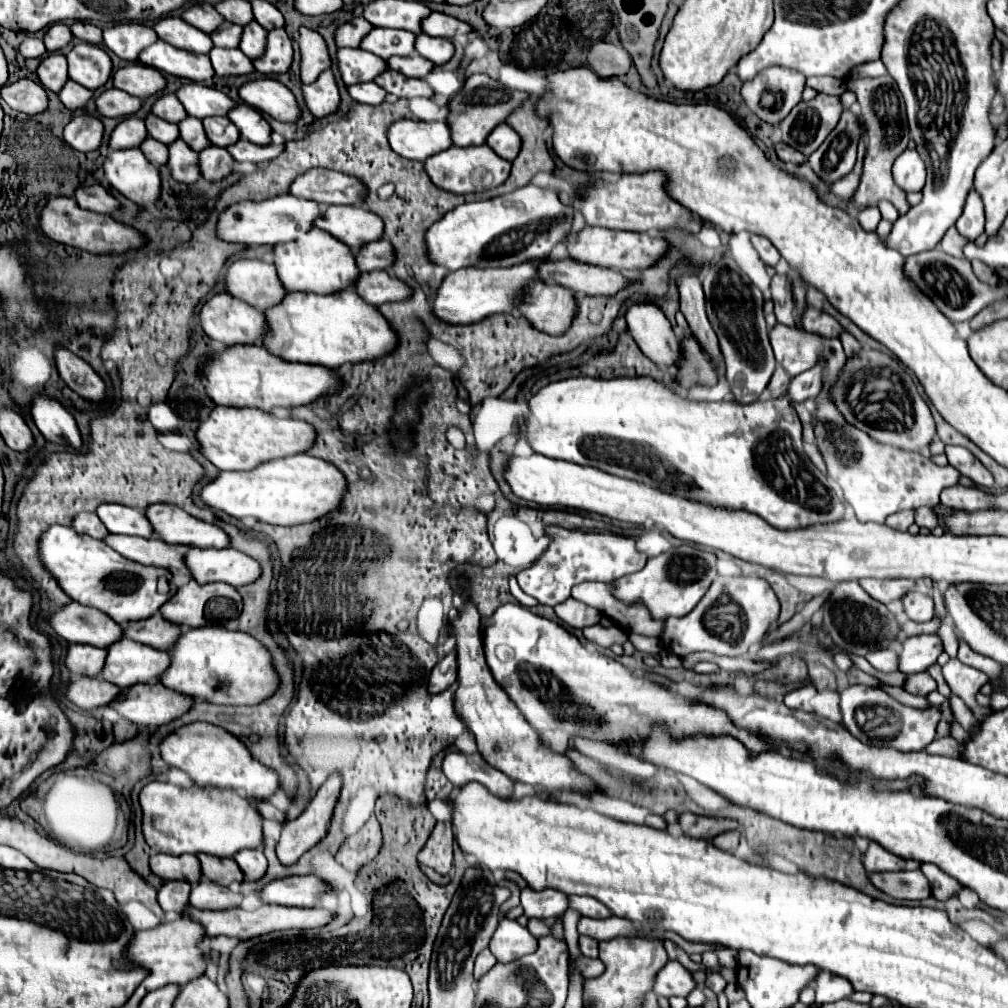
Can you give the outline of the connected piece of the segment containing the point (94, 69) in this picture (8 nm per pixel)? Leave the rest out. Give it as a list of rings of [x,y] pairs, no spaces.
[[[77,42],[67,54],[67,64],[69,78],[89,90],[97,90],[111,76],[111,58],[95,44]]]

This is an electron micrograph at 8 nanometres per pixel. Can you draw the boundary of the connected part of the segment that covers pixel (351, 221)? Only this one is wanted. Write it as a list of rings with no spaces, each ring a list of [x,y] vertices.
[[[327,206],[313,224],[349,248],[359,248],[383,236],[383,222],[379,216],[361,206]]]

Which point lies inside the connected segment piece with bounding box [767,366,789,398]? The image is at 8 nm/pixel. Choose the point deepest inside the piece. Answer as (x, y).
(779, 382)

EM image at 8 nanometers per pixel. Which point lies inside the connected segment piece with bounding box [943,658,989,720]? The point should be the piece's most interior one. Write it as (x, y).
(964, 682)

